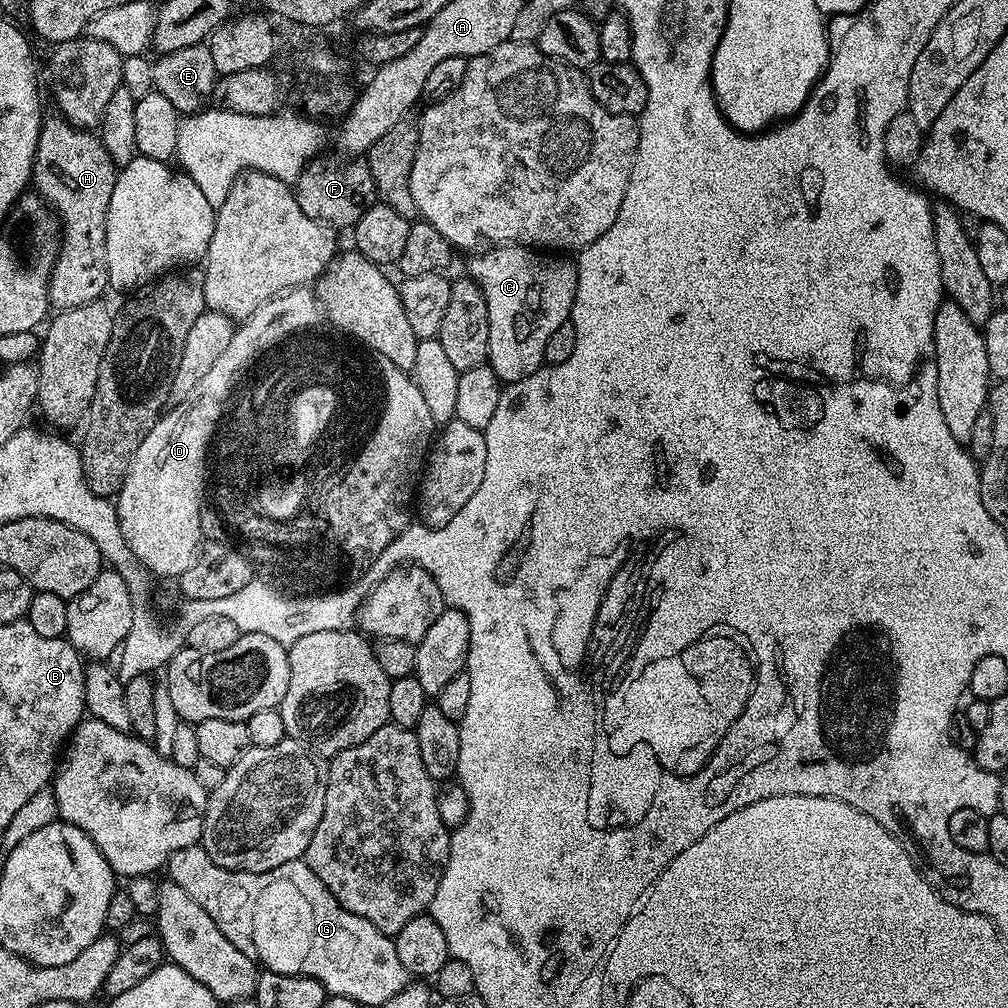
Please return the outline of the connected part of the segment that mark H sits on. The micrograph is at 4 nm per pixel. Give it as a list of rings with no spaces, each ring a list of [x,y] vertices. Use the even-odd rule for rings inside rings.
[[[59,114],[43,117],[36,157],[32,160],[31,183],[34,188],[36,184],[35,191],[48,201],[52,211],[56,213],[62,229],[60,259],[56,261],[48,287],[49,301],[57,309],[86,306],[90,302],[101,299],[105,295],[103,292],[109,291],[106,242],[110,238],[110,213],[117,175],[118,166],[110,158],[106,146],[95,131],[76,128]]]

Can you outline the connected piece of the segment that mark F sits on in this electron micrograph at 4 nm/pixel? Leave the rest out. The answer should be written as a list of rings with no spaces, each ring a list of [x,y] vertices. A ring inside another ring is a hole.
[[[313,158],[304,167],[304,173],[294,182],[294,191],[302,214],[319,220],[337,230],[351,229],[366,214],[370,205],[377,203],[374,174],[364,158],[344,158],[340,160],[320,160]]]

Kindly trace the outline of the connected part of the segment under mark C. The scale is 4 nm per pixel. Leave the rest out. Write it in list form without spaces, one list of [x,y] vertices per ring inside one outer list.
[[[523,244],[492,246],[473,256],[476,257],[469,262],[466,272],[479,284],[486,298],[490,322],[487,363],[496,371],[496,377],[502,382],[515,382],[526,378],[544,364],[544,351],[550,334],[554,334],[554,330],[558,330],[558,326],[562,326],[571,317],[572,303],[576,297],[575,263],[571,259],[545,254]]]

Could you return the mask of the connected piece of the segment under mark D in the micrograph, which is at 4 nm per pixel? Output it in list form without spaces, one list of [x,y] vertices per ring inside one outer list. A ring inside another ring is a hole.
[[[198,389],[161,415],[154,430],[142,438],[130,474],[126,474],[126,482],[114,500],[127,546],[156,578],[181,576],[196,559],[202,544],[200,511],[206,507],[204,476],[206,480],[213,439],[208,430],[213,424],[192,424],[196,402]]]

